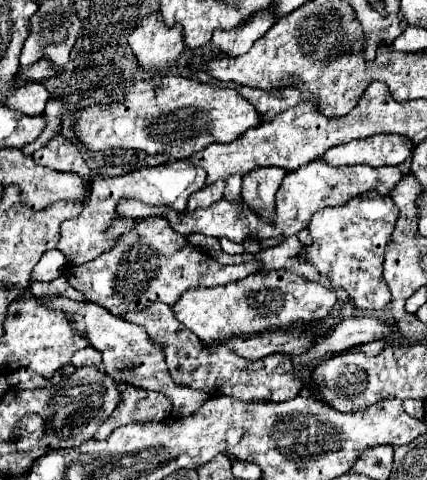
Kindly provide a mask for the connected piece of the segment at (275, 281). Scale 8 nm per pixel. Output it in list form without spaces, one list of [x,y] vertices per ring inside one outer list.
[[[271,270],[267,274],[251,274],[227,286],[189,288],[171,310],[181,324],[199,336],[201,342],[209,342],[231,336],[251,336],[253,332],[263,332],[271,326],[295,330],[325,318],[335,302],[337,296],[329,288],[287,270]]]

